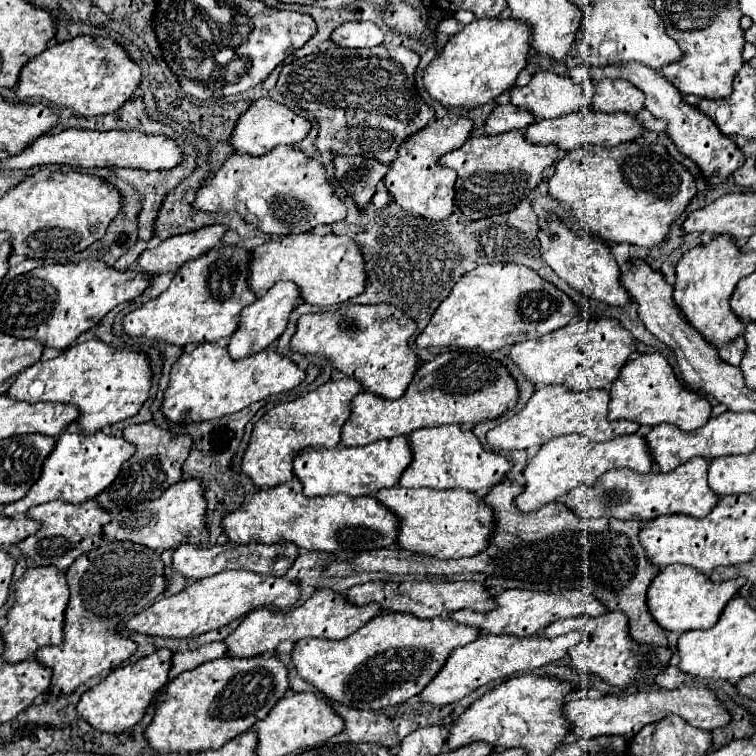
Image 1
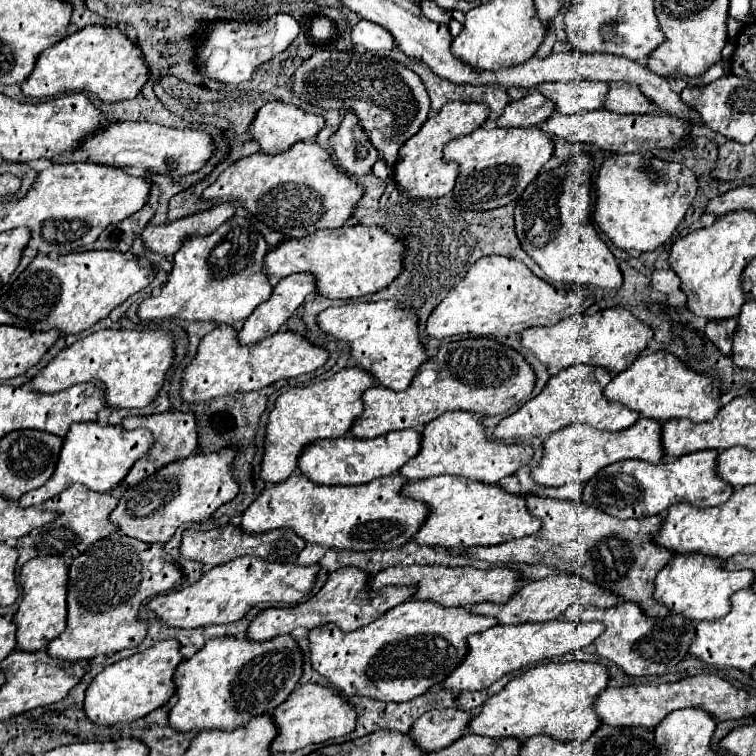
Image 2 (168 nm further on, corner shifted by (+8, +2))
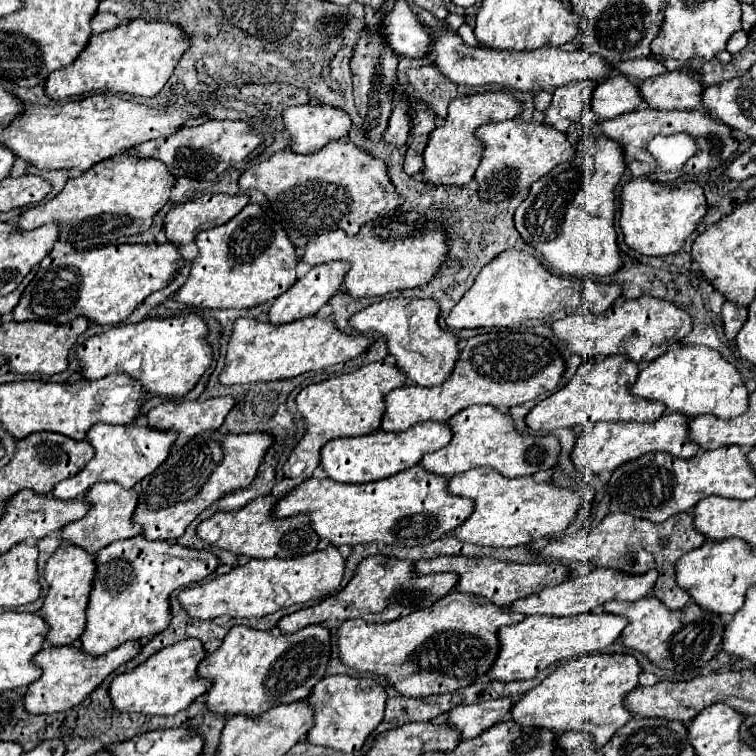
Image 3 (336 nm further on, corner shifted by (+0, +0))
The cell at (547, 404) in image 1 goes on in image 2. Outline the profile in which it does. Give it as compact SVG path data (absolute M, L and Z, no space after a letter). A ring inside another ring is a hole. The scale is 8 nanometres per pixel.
M571 366L569 370L561 370L559 374L551 376L541 394L525 402L515 414L503 418L497 428L493 430L493 436L499 440L509 440L509 438L525 438L525 436L535 436L535 438L545 438L567 424L581 422L589 424L597 430L607 430L607 432L617 432L625 430L631 424L639 420L639 414L629 410L627 406L619 406L615 402L607 402L603 396L603 388L609 384L611 374L601 368L589 368L589 366Z

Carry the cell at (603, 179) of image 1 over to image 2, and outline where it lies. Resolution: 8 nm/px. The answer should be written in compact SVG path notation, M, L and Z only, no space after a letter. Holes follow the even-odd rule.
M649 152L607 154L595 178L593 220L621 250L655 250L675 232L695 192L697 178L685 164L665 162Z

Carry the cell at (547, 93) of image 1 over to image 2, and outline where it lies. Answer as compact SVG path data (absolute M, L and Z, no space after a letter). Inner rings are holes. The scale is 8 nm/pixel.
M543 82L535 90L553 102L555 114L577 114L603 108L607 82Z

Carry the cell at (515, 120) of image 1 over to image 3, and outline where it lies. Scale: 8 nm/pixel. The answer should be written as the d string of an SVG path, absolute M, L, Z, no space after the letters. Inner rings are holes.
M577 80L565 86L559 86L553 94L553 102L545 112L543 124L551 124L557 131L563 132L572 146L576 146L583 127L580 124L581 114L589 108L597 82L593 80Z

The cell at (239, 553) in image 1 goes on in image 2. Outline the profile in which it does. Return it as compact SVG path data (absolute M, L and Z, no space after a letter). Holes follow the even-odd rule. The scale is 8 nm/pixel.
M223 526L207 532L197 532L197 530L185 530L183 540L181 540L181 556L185 560L195 560L203 566L219 566L227 564L235 558L241 556L255 556L267 562L281 562L281 564L293 564L295 556L305 548L305 542L293 534L291 530L271 530L269 534L241 534L239 528L233 526Z

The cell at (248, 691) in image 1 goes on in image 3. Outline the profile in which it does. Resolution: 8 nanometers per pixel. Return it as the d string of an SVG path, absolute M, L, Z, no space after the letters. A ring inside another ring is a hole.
M233 626L221 648L199 664L199 676L211 678L207 708L233 716L259 716L273 706L303 700L325 676L331 658L331 632L327 626L307 626L295 634L275 634L251 626Z

